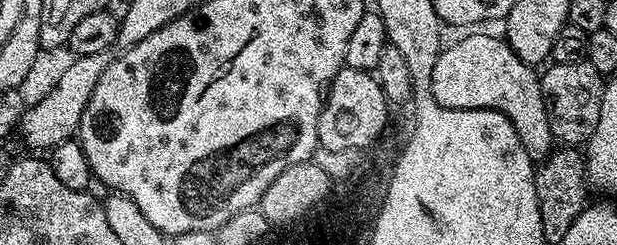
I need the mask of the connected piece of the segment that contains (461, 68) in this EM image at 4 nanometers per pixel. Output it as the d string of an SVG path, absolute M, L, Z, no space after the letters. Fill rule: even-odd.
M471 31L468 37L460 39L456 45L448 44L440 52L437 63L433 67L432 91L439 105L450 109L492 109L509 119L525 147L525 151L531 156L532 162L538 163L544 157L551 154L553 138L549 127L549 115L545 111L545 99L539 86L540 74L532 66L522 61L511 50L502 36L490 37L483 31Z

